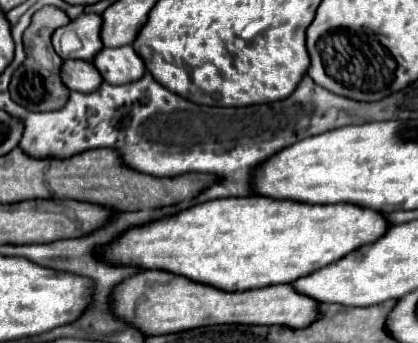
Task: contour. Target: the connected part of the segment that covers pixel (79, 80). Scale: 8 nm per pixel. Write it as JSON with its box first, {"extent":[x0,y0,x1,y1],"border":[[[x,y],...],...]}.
{"extent":[62,61,102,93],"border":[[[64,61],[62,65],[62,81],[70,91],[92,93],[102,85],[102,75],[94,67],[92,61]]]}

